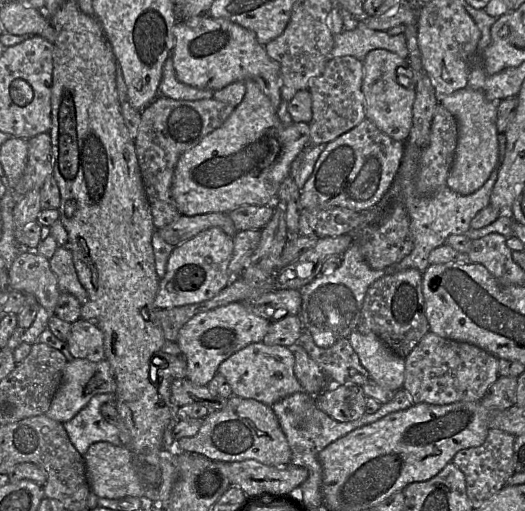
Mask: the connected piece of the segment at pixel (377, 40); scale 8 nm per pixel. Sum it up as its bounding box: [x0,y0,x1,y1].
[328,21,408,61]

